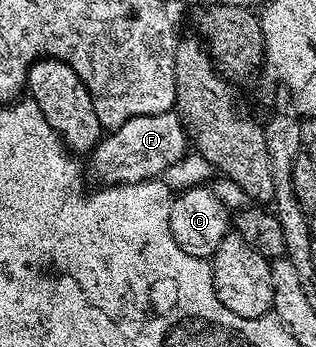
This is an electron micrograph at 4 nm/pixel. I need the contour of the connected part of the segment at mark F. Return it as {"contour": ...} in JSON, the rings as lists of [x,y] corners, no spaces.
{"contour":[[[176,111],[144,114],[128,118],[124,126],[111,128],[103,135],[93,152],[89,153],[91,168],[88,168],[88,172],[102,186],[135,184],[141,180],[161,177],[168,170],[168,166],[180,162],[187,154],[187,129]]]}

